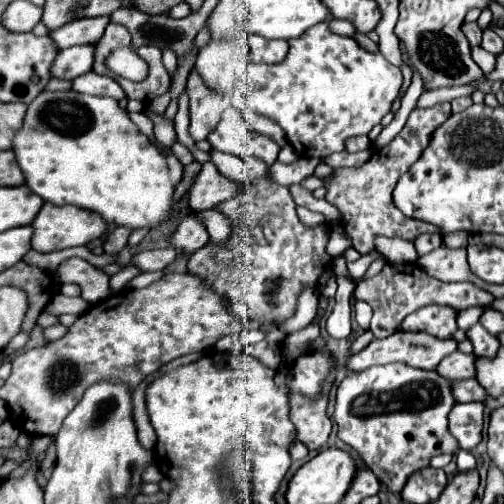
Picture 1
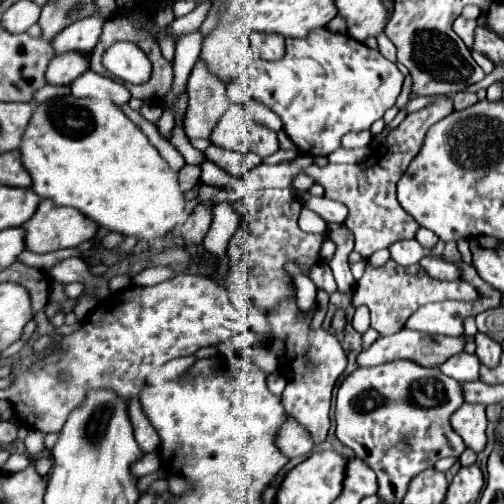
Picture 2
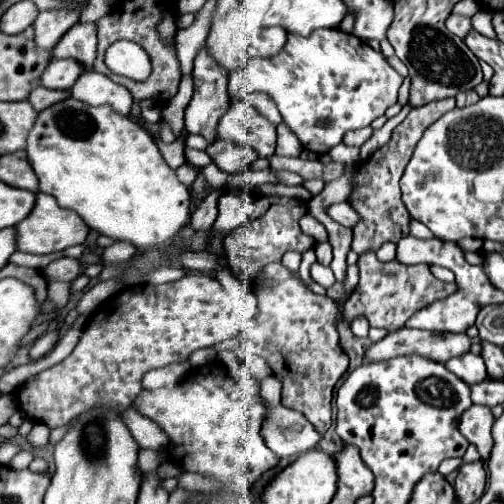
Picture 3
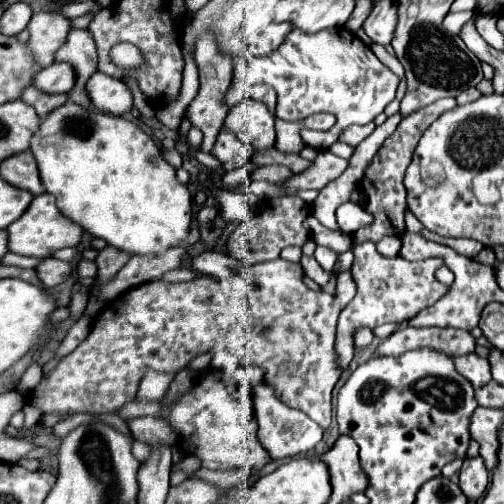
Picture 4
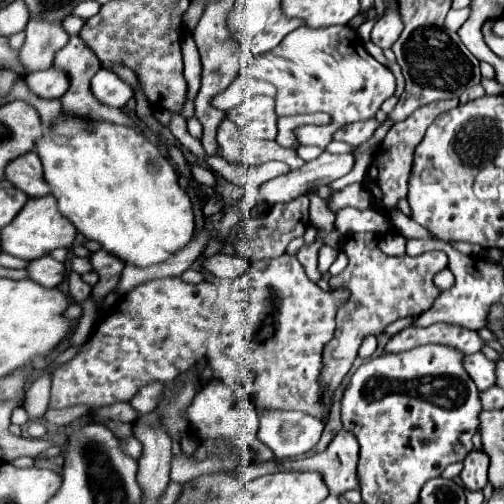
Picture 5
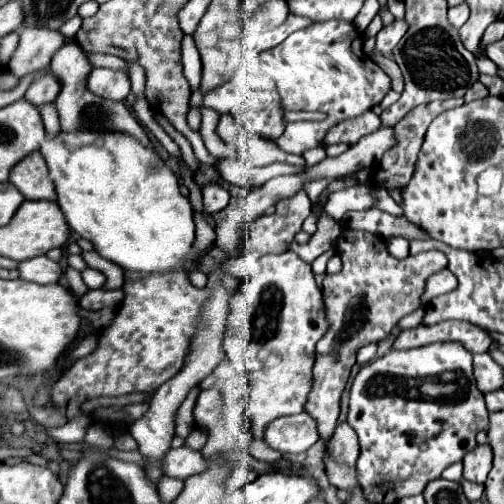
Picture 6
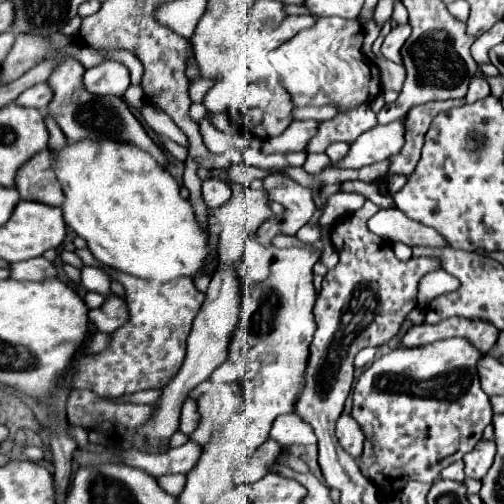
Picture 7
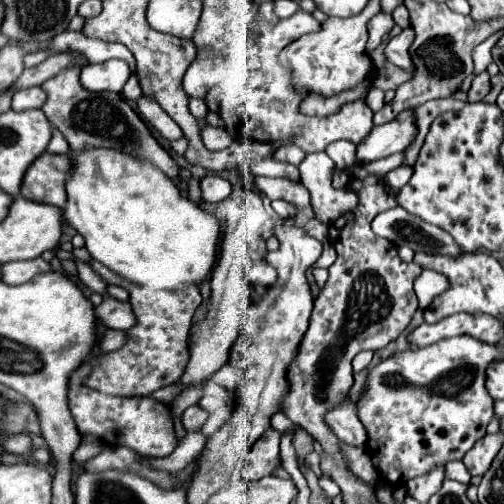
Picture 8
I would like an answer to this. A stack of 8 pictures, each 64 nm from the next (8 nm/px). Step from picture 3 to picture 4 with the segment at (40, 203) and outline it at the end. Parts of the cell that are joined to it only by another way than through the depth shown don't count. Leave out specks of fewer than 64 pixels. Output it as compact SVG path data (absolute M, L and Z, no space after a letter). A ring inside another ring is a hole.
M52 194L34 196L34 200L26 208L24 216L20 216L20 220L12 222L6 228L6 232L8 232L8 250L14 254L32 256L32 258L46 258L46 256L52 256L60 248L76 246L80 242L80 236L82 236L82 228L60 214Z

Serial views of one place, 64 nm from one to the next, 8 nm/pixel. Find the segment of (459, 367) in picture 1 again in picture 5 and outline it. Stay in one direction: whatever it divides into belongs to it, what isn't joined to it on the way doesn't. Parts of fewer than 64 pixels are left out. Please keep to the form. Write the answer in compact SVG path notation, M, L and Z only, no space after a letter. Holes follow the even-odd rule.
M482 352L466 356L464 366L468 368L468 374L472 376L472 380L476 382L480 392L484 392L496 384L496 364L492 360L488 360Z

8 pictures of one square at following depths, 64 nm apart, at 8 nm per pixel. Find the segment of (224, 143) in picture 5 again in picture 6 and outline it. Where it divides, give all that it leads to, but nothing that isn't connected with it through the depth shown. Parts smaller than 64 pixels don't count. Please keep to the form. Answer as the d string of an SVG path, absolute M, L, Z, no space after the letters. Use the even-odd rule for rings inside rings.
M222 114L220 115L216 131L222 136L222 140L232 142L232 140L236 140L236 136L238 136L237 125L238 124L232 120L230 114Z

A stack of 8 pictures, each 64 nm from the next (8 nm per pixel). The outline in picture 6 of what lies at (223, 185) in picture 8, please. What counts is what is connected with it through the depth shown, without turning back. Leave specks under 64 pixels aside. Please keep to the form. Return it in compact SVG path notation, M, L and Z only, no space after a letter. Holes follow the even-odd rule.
M206 184L202 188L202 196L204 196L204 210L208 214L222 210L230 200L228 190L224 186L220 186L220 184Z

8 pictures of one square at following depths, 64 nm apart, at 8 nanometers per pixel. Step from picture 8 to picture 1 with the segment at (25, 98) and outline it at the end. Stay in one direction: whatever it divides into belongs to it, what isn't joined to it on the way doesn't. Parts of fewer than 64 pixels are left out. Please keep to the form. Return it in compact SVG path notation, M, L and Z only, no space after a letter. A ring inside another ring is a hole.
M66 48L52 64L52 78L74 80L92 70L92 48Z

